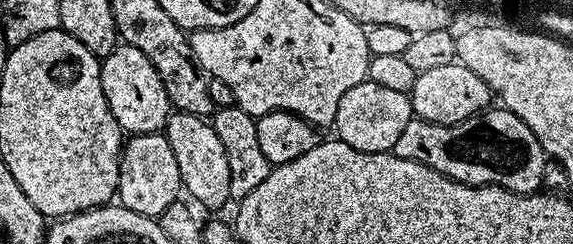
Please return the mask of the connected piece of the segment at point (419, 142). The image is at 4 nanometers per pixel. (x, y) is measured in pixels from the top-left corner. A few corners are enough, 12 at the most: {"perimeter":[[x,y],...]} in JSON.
{"perimeter":[[506,109],[414,116],[391,153],[468,186],[538,193],[545,149]]}

